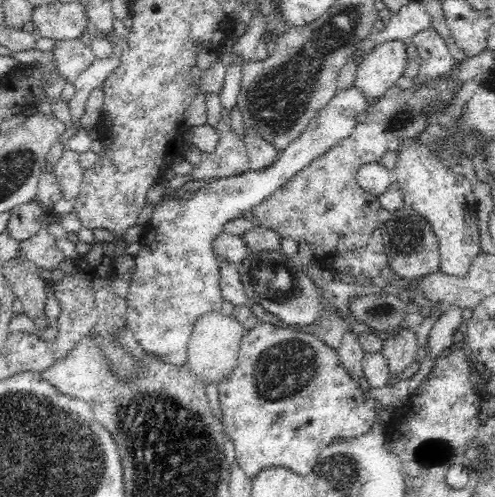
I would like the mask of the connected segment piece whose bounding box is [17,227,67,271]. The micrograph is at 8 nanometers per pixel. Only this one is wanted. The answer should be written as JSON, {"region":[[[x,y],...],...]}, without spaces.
{"region":[[[46,227],[29,240],[20,242],[17,256],[26,258],[40,270],[45,268],[49,271],[58,269],[59,264],[67,260],[58,249],[57,239],[47,232]]]}

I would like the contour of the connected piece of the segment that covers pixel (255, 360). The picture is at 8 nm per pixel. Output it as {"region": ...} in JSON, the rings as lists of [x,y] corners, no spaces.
{"region":[[[258,322],[243,334],[237,366],[217,386],[225,434],[234,444],[235,460],[250,479],[266,466],[281,466],[306,476],[313,471],[320,452],[326,446],[368,432],[378,418],[380,403],[368,398],[362,386],[343,369],[338,351],[326,345],[317,334],[308,332],[292,326]]]}

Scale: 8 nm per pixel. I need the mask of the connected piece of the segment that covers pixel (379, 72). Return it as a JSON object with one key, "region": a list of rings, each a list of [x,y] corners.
{"region":[[[402,40],[382,42],[358,63],[354,85],[364,93],[366,100],[375,102],[404,74],[407,43]]]}

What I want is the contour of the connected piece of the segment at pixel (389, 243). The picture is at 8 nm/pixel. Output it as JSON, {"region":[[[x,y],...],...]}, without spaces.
{"region":[[[403,206],[391,211],[391,217],[382,227],[384,242],[386,242],[387,268],[396,271],[402,279],[416,280],[428,274],[439,272],[441,255],[439,254],[439,241],[434,235],[430,224],[414,209]]]}

